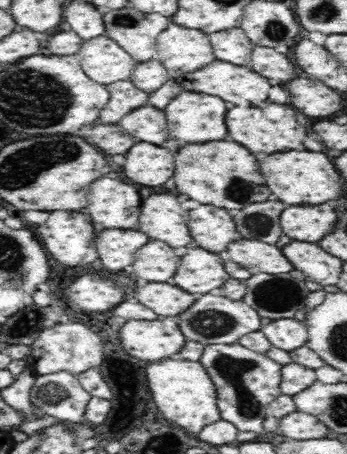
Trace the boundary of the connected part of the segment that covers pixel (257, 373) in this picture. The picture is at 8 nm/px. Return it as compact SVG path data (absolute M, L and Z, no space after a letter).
M237 342L206 346L199 363L214 383L220 419L234 424L240 431L252 431L256 435L266 433L262 423L270 414L270 403L281 395L281 366L264 354L251 351Z

